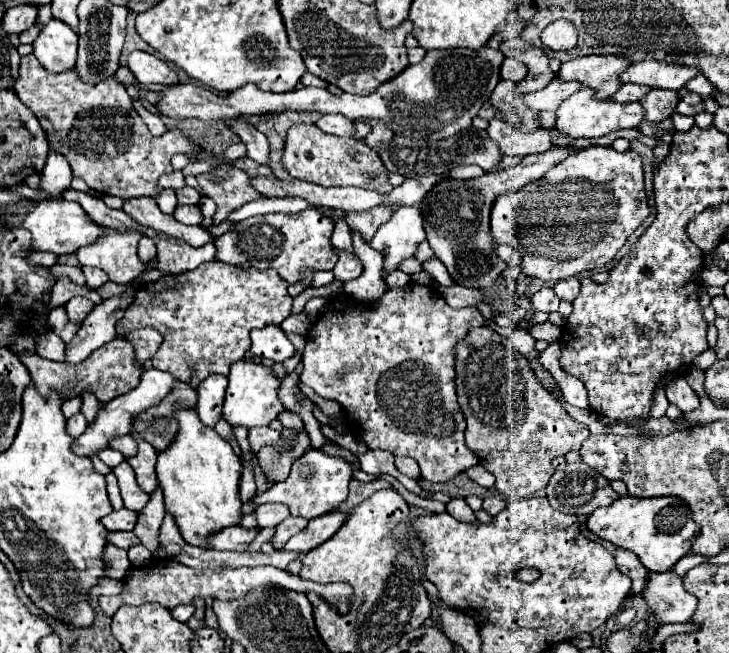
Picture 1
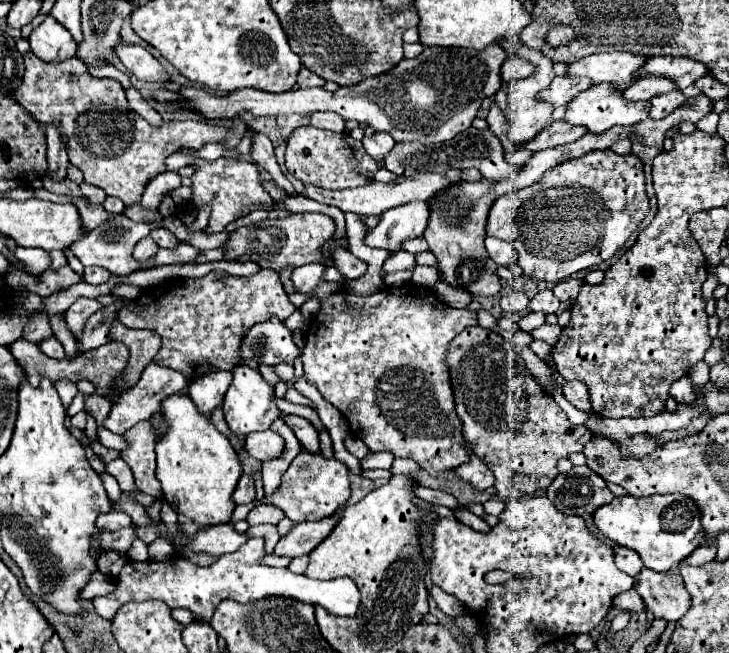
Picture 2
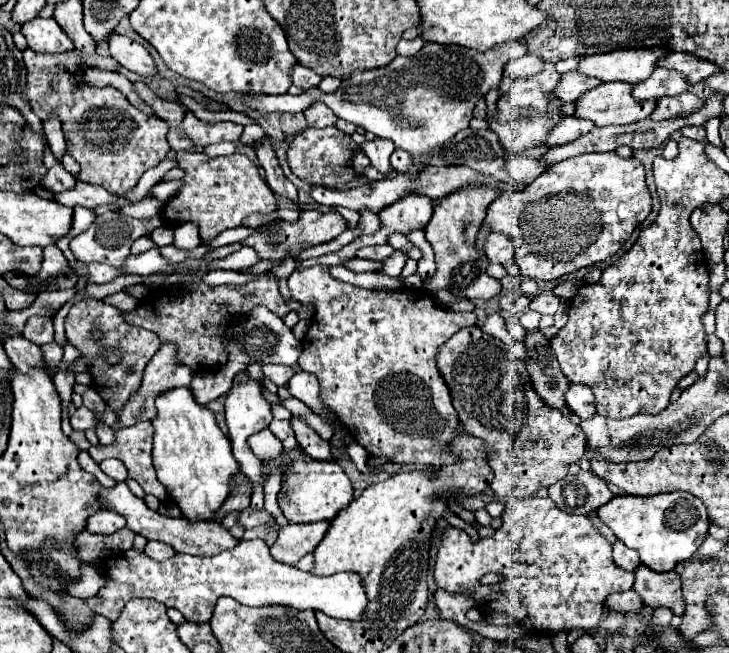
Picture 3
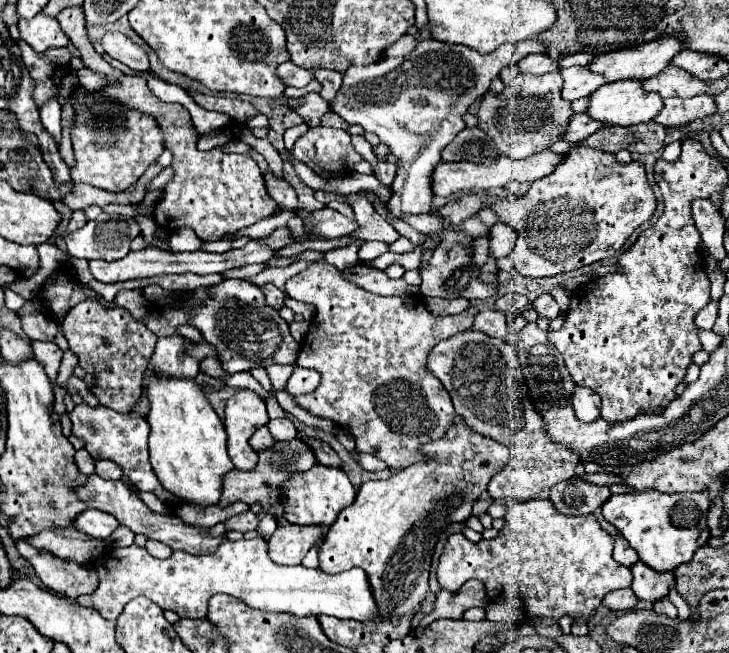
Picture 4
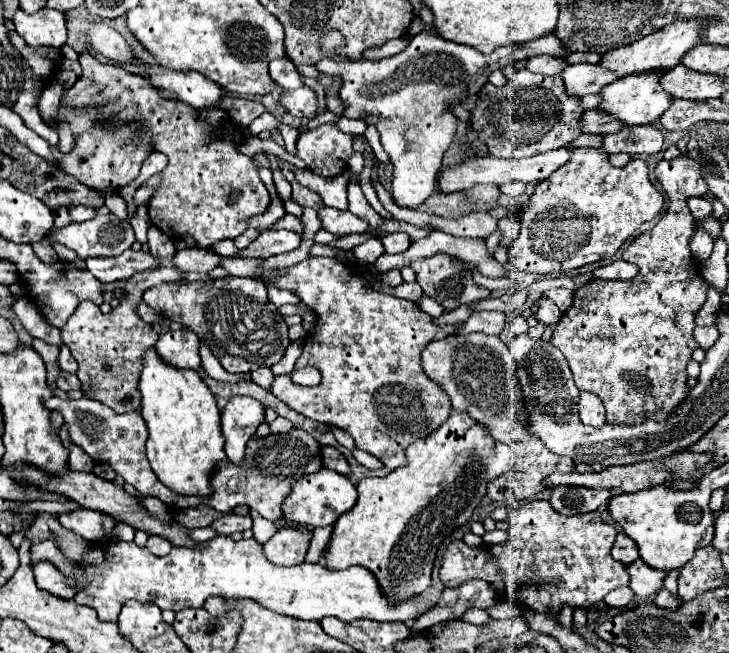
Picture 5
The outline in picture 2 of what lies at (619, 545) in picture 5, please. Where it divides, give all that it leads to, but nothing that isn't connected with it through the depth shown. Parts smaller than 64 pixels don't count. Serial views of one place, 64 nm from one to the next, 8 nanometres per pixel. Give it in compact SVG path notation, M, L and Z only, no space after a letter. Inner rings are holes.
M614 546L614 558L616 558L616 566L630 574L632 578L636 578L642 570L642 564L640 564L640 556L636 556L636 552L624 548L624 546Z

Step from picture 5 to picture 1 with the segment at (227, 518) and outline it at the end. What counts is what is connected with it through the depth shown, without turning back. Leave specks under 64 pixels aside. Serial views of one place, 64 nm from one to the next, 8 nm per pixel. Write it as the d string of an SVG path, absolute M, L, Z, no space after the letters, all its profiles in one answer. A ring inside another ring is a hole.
M262 504L254 510L254 516L256 516L256 522L258 522L258 528L272 528L272 526L278 526L284 518L288 518L288 508L284 504Z

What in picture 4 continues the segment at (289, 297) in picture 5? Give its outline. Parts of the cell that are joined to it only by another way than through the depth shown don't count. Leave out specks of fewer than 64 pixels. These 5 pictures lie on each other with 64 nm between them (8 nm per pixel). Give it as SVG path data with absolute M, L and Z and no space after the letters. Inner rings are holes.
M264 284L262 290L264 290L264 294L266 294L266 304L268 304L268 306L272 306L272 308L276 308L276 310L280 310L280 308L284 306L284 302L286 302L286 298L288 298L288 294L286 294L284 290L276 288L274 284Z

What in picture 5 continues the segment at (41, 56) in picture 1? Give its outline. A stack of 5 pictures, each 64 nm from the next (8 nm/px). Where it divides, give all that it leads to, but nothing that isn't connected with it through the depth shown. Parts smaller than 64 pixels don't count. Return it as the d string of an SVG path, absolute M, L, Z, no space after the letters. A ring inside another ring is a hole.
M44 6L36 14L26 14L22 8L18 8L14 12L12 22L16 26L16 32L24 38L24 42L34 48L38 46L60 48L68 38L64 14L48 6Z

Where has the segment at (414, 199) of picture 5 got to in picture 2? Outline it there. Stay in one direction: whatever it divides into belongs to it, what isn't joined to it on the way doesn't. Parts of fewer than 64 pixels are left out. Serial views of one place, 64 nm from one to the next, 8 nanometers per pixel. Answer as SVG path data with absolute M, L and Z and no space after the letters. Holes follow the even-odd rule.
M490 44L482 52L472 48L426 46L418 58L402 58L390 72L364 78L352 86L340 86L336 92L326 92L324 88L304 88L272 94L242 88L218 98L202 88L186 86L180 90L180 94L208 118L234 118L242 110L252 112L254 116L278 116L292 112L310 114L314 110L330 110L340 114L344 120L366 124L374 132L386 132L396 142L438 144L452 140L458 132L470 128L480 102L496 94L498 80L502 78L502 64L508 56L510 54L502 44ZM410 202L390 208L380 216L378 226L370 234L366 234L364 244L398 252L402 240L422 236L428 218L430 218L428 202Z

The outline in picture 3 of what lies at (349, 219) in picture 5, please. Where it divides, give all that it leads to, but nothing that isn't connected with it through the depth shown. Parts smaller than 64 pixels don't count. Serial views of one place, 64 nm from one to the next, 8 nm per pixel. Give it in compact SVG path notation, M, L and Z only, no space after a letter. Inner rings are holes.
M302 210L300 218L296 222L280 220L276 224L268 224L266 228L260 228L260 232L256 236L246 238L242 244L252 246L262 260L282 260L282 258L286 258L288 250L292 250L292 256L298 256L300 248L316 246L316 244L322 244L322 242L330 242L336 236L340 236L344 230L348 230L348 222L338 212Z

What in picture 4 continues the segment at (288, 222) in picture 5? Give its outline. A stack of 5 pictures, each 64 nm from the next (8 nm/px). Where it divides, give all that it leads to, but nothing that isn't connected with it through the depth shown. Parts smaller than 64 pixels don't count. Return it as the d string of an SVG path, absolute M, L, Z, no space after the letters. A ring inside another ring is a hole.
M282 210L282 212L280 212L280 216L276 216L276 218L264 218L264 220L256 222L256 224L252 224L252 226L248 226L248 228L240 230L236 236L228 236L228 238L238 238L238 236L260 238L260 236L268 236L268 234L272 234L278 226L286 226L290 218L294 218L294 214L292 214L292 212L288 212L288 210Z

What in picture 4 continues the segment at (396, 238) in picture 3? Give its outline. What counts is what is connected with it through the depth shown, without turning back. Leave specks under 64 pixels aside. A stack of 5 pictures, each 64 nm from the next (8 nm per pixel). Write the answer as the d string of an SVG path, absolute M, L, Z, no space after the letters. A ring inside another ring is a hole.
M360 192L356 194L358 198L354 198L352 210L356 214L356 222L360 224L360 228L352 236L362 240L382 240L386 244L394 242L398 238L398 232L374 210L374 206L366 200L366 196L360 196Z

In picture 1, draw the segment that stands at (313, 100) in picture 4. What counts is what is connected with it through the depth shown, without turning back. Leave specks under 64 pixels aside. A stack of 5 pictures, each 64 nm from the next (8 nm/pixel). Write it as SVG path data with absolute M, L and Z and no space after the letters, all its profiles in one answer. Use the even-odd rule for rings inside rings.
M324 114L320 116L320 120L316 122L316 126L328 134L336 134L336 136L354 136L354 124L352 120L348 120L346 116L340 114Z

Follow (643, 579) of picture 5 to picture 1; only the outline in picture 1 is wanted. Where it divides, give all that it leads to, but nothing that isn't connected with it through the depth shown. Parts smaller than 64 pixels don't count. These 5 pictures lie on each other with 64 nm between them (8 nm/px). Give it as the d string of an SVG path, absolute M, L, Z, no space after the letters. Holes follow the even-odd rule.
M650 572L648 584L644 584L642 598L650 606L650 612L660 620L666 622L688 622L696 610L696 596L688 594L682 586L682 578L672 572Z

